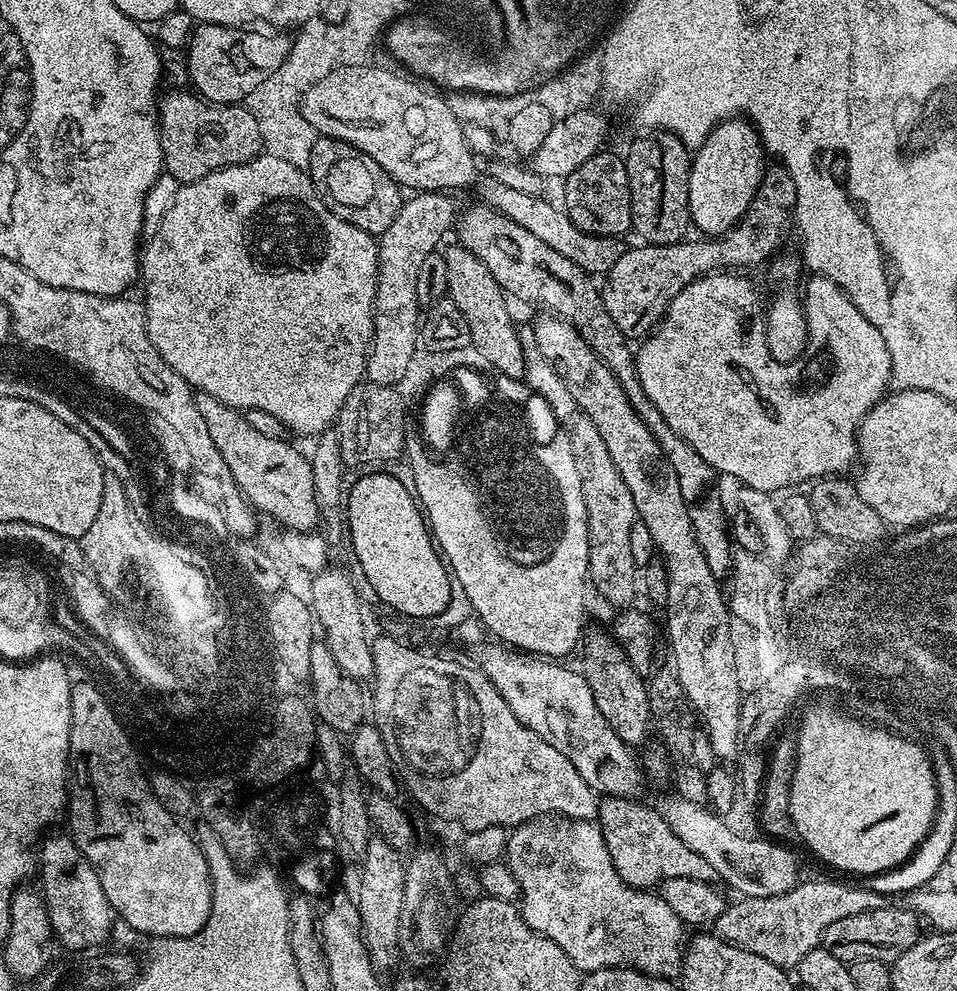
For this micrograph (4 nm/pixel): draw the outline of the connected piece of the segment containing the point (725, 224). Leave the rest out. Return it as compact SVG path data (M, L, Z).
M733 118L724 120L712 129L712 133L702 142L700 148L695 149L692 156L692 169L688 179L688 215L697 233L708 238L717 238L733 227L747 214L747 208L755 196L762 182L766 167L766 153L760 134L756 131L751 120L747 118Z

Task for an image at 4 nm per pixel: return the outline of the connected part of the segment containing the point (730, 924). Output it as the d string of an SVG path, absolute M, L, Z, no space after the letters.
M808 880L780 896L754 898L745 896L737 904L729 903L716 919L714 928L724 939L740 948L750 950L785 970L795 969L810 954L821 947L826 926L853 914L862 914L871 908L889 907L889 897L867 886L839 884L836 880Z

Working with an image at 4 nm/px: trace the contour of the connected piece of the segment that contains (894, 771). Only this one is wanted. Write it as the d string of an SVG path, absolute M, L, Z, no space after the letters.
M816 704L800 720L800 732L795 733L797 754L796 768L793 770L792 783L788 785L788 814L792 819L795 835L804 839L804 844L820 860L825 860L832 868L841 868L844 872L866 872L865 874L882 873L904 864L915 851L923 838L931 830L936 814L937 788L933 761L919 743L911 744L884 728L871 728L828 704Z

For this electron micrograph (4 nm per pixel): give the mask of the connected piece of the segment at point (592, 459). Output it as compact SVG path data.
M583 414L571 421L572 433L566 440L567 447L572 449L574 462L578 462L578 478L582 478L582 498L586 498L586 518L588 519L588 537L590 538L590 558L588 559L588 575L591 587L601 592L612 604L628 606L633 603L638 590L638 566L634 558L630 558L630 526L638 519L634 498L630 498L630 489L618 474L618 466L614 466L614 458L610 458L610 450L606 450L606 442L602 434L598 434L598 426L590 422Z

